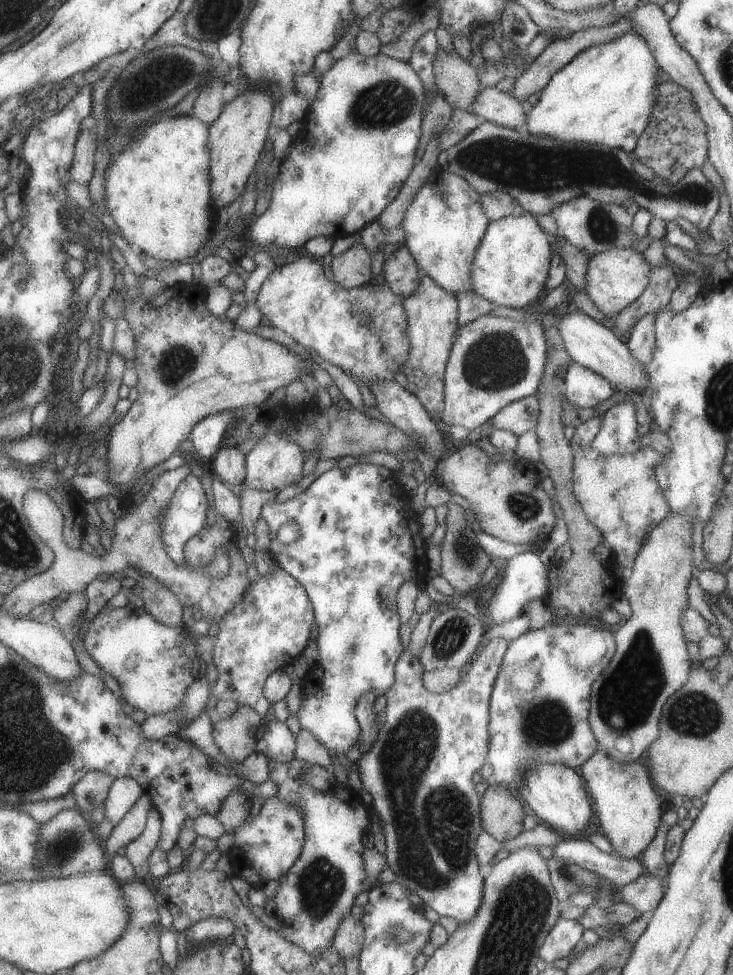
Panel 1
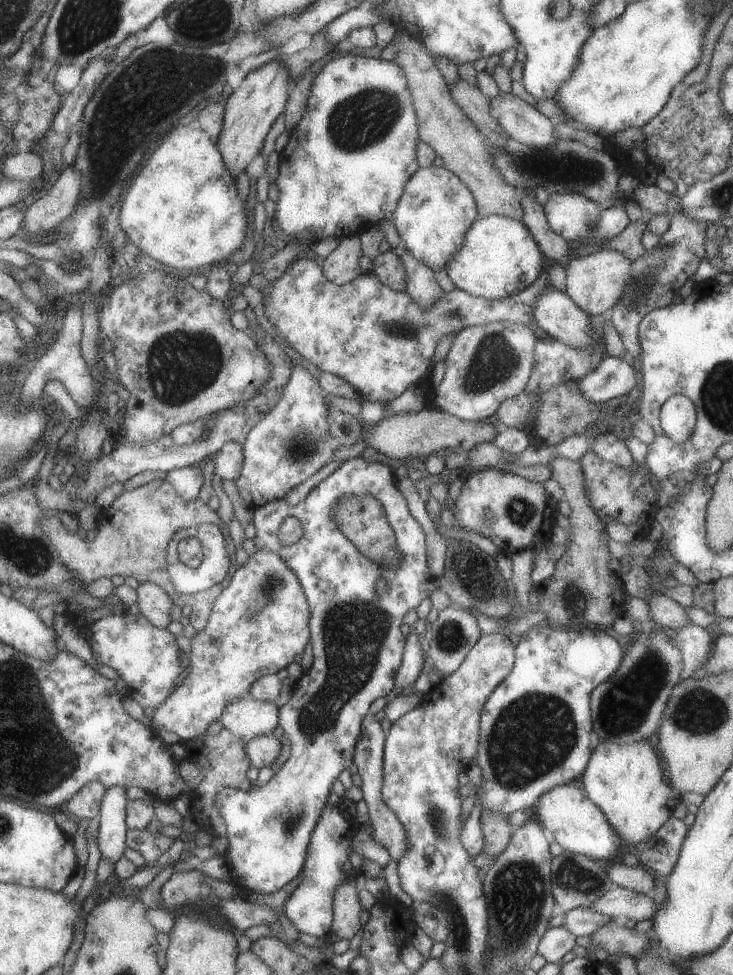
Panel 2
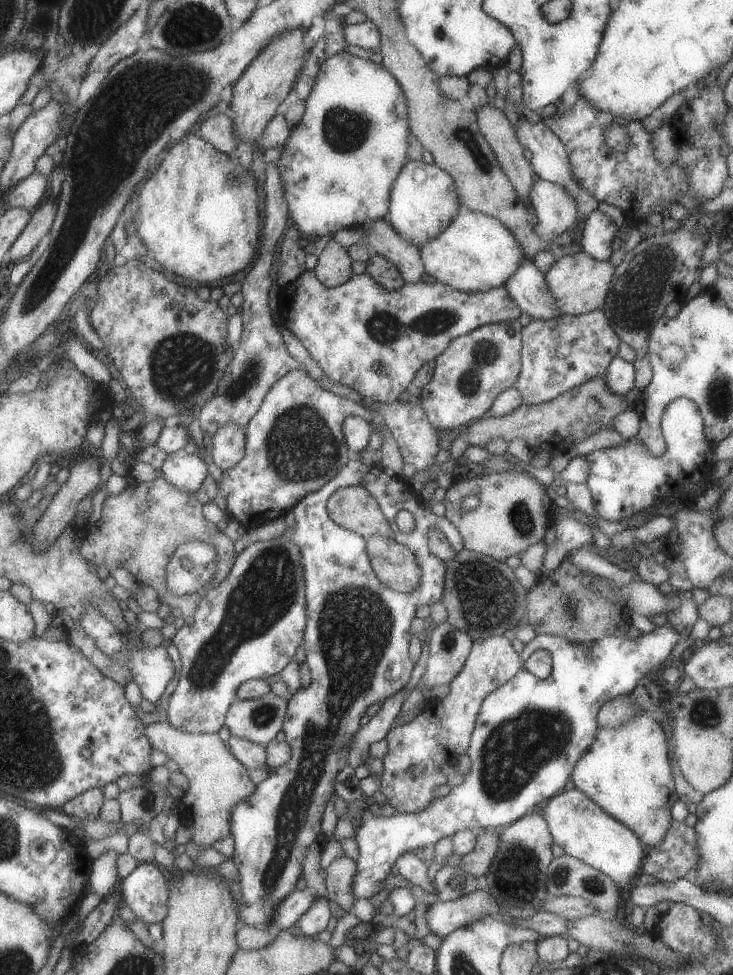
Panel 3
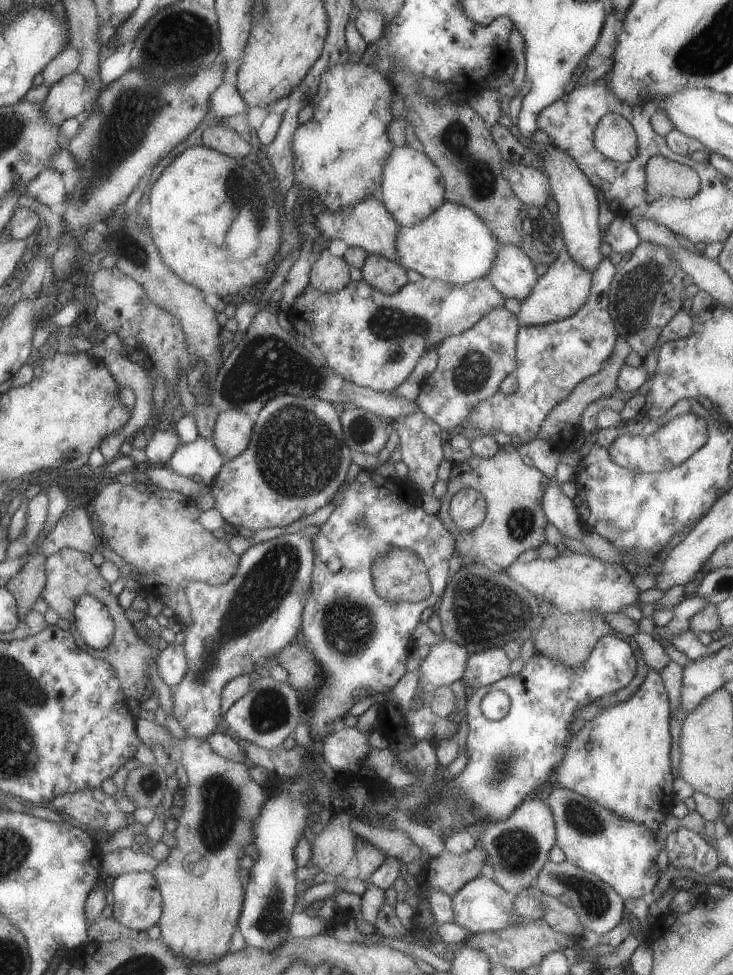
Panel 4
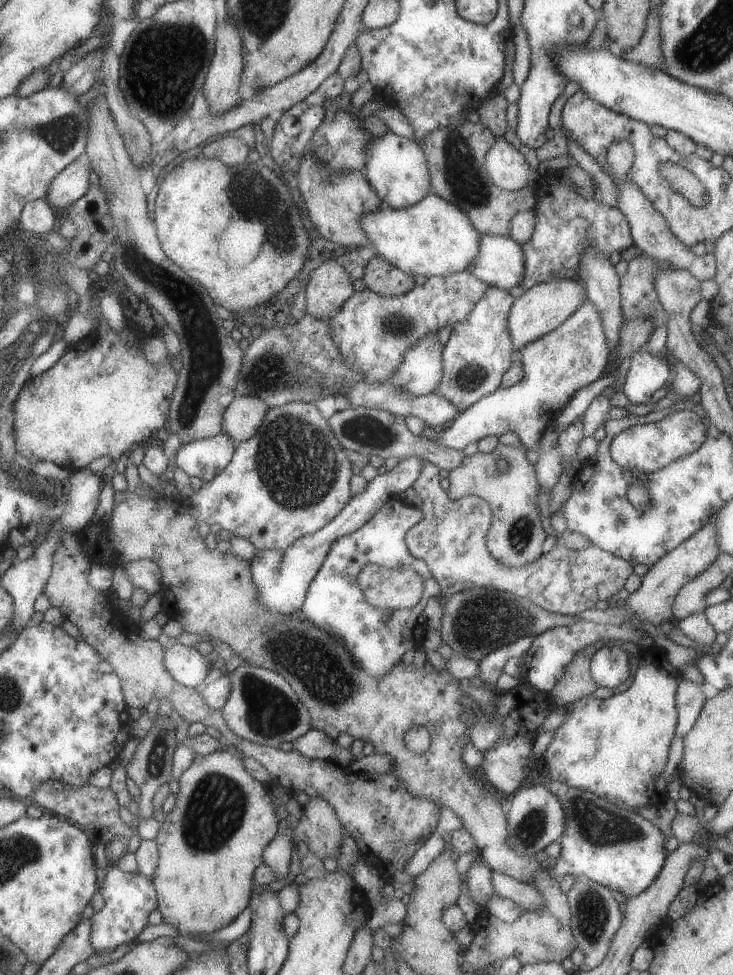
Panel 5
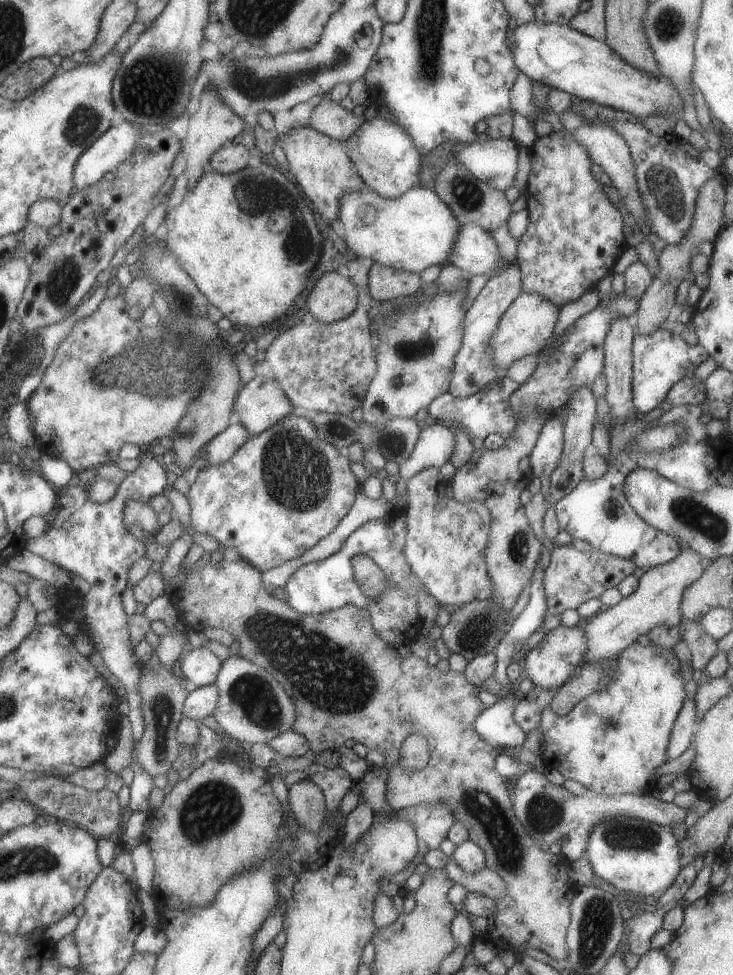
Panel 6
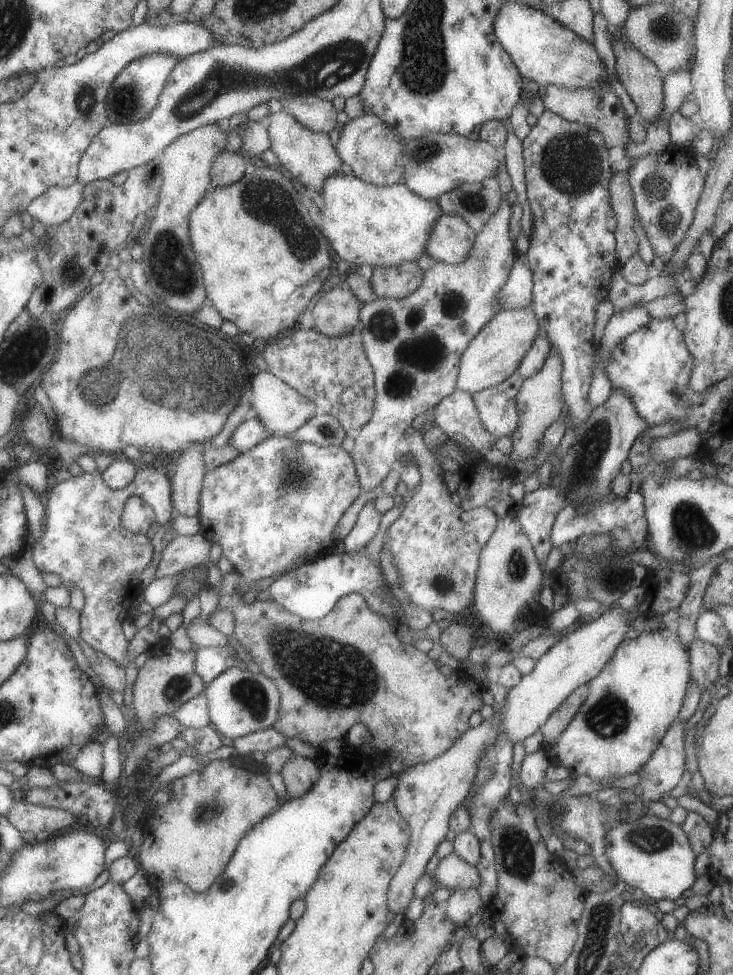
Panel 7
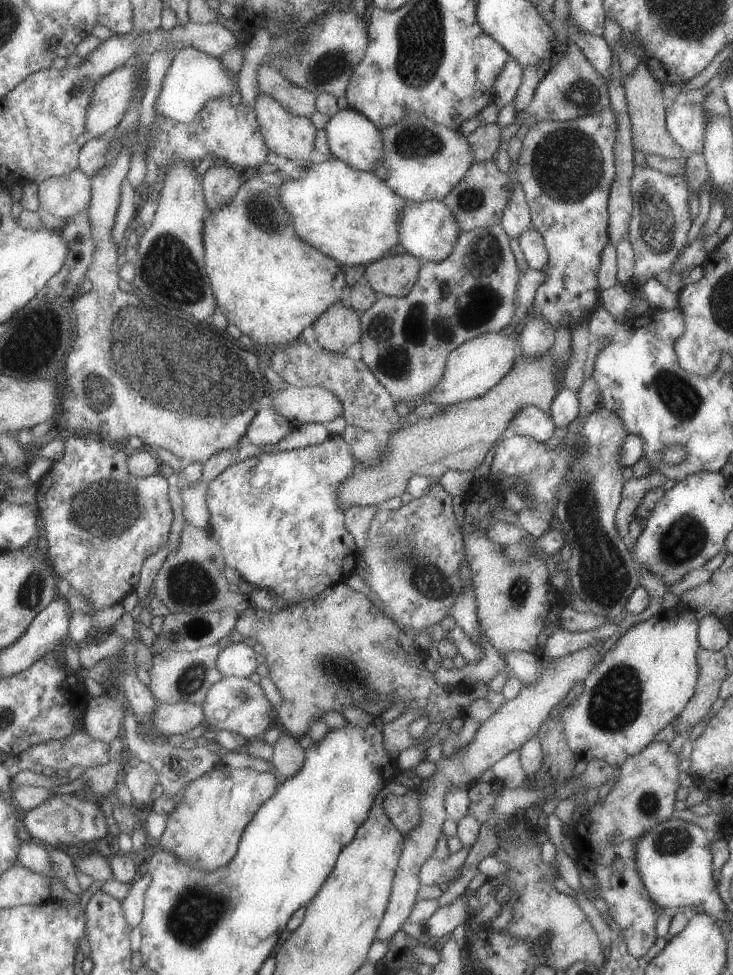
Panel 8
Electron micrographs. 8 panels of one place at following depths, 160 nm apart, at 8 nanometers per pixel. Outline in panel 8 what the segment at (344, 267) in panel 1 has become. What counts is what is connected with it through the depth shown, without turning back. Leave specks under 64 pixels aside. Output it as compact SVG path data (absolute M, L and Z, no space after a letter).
M333 304L327 308L311 327L316 344L333 354L343 354L352 344L360 342L359 314L343 304Z

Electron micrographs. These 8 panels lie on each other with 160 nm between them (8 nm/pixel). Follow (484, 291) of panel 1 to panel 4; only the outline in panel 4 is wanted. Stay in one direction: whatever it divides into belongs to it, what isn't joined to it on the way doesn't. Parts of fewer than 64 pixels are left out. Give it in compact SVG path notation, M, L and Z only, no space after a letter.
M443 201L416 225L399 227L396 236L397 262L404 269L410 268L423 277L456 285L485 278L499 247L500 243L483 220L469 208L451 201Z

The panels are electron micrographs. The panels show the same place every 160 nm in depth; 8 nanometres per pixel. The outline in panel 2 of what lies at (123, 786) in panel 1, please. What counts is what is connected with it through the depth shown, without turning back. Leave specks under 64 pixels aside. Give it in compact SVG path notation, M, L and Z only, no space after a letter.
M113 785L105 789L100 802L96 843L101 857L113 864L126 848L124 838L127 828L124 818L128 800L126 788Z

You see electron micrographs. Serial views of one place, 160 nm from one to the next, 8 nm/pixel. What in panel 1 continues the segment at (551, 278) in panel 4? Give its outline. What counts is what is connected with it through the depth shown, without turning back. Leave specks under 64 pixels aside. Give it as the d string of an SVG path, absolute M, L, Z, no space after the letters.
M612 248L608 251L589 255L585 273L586 294L603 315L614 316L629 306L644 290L652 267L642 253L635 249Z

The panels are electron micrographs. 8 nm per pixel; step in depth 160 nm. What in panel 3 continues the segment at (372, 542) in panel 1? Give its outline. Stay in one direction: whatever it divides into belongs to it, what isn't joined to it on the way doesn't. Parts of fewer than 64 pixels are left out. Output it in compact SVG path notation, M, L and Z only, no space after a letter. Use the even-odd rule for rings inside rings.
M351 457L338 471L333 478L330 478L318 491L310 492L306 494L303 498L300 498L291 508L294 516L294 524L292 527L287 528L287 530L282 534L281 537L286 539L291 539L299 549L301 558L301 566L304 570L304 597L306 602L306 625L304 628L304 639L303 639L303 648L306 652L306 657L304 662L307 663L308 669L310 670L310 682L306 688L299 687L295 693L290 695L286 702L286 717L283 719L281 730L284 732L285 739L284 741L289 745L290 748L290 757L285 764L270 770L267 778L255 785L255 790L247 796L246 799L238 800L238 803L231 805L229 818L228 818L228 832L233 838L234 849L232 852L231 860L234 862L238 872L238 882L240 884L240 891L242 894L241 905L237 907L238 911L238 920L239 924L247 924L253 926L257 929L264 929L270 926L271 917L274 915L275 907L278 907L281 904L282 900L295 888L295 882L299 880L301 876L301 865L305 858L305 852L307 852L307 847L311 844L312 840L320 833L319 824L321 824L321 815L323 814L323 809L325 804L330 800L334 794L334 782L336 781L336 774L347 765L347 753L348 746L352 740L353 733L361 726L361 716L365 714L367 707L374 702L383 701L385 702L386 698L393 694L396 690L399 690L401 687L405 687L407 681L409 680L409 672L413 670L414 663L409 659L409 654L407 653L407 646L411 637L409 630L409 622L415 616L415 610L417 606L431 605L434 602L437 602L439 598L442 598L442 587L444 584L444 570L446 569L446 563L442 560L439 560L436 556L433 556L428 551L427 546L427 537L431 529L437 529L439 532L444 534L445 540L449 543L449 546L452 546L456 549L463 546L463 541L461 535L457 532L457 529L444 517L438 517L431 511L426 511L423 508L422 500L417 496L411 489L410 486L405 482L404 478L390 477L387 476L380 469L380 467L375 465L365 465L358 460L354 460ZM348 486L360 486L368 490L371 493L371 496L375 498L378 502L381 512L385 515L385 518L390 524L392 533L394 536L401 536L401 545L407 547L409 552L413 553L415 564L419 567L420 575L419 582L415 588L412 588L409 592L400 593L394 590L391 590L388 586L385 586L377 577L376 574L372 571L370 560L368 559L365 547L364 540L355 533L345 530L344 528L338 527L336 524L331 522L331 519L328 517L326 511L326 502L331 493L334 490L337 490L339 487L348 487ZM405 509L409 511L414 520L414 527L407 533L399 530L397 525L395 525L395 514L399 510Z

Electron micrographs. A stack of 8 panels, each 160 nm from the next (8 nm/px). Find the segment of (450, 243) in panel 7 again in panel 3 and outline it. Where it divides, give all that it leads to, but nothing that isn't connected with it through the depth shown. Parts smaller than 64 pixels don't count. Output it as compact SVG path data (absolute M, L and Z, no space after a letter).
M525 257L519 268L506 280L503 288L533 320L549 321L560 314L554 296L545 282L544 274L535 267L530 258Z

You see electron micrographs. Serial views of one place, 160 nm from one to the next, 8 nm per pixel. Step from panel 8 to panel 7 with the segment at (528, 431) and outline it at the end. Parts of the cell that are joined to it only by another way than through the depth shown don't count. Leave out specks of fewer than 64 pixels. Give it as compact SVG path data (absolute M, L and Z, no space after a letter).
M515 370L499 384L471 394L479 422L493 439L509 436L517 428L518 410L514 400L522 380Z

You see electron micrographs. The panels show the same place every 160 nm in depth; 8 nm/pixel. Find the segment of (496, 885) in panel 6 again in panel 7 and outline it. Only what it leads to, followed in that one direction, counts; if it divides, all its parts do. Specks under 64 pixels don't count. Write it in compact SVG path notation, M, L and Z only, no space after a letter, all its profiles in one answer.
M455 853L439 860L432 878L436 887L455 889L475 889L480 885L480 876L474 866L467 864Z

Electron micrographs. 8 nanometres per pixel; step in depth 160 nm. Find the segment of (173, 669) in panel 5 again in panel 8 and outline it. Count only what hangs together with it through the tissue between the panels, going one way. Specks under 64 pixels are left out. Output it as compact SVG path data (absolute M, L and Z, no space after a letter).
M246 641L231 643L224 647L215 661L215 668L223 674L223 677L229 675L245 678L255 672L260 658L256 647Z

